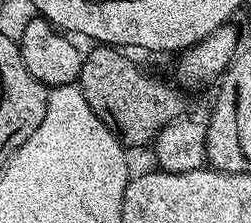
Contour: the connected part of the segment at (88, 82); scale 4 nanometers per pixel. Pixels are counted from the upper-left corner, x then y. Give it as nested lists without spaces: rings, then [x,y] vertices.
[[[94,44],[89,47],[85,51],[83,60],[82,60],[82,71],[80,72],[80,76],[78,77],[76,85],[84,92],[84,100],[88,100],[88,108],[92,108],[92,112],[96,112],[96,116],[102,123],[107,126],[111,130],[113,134],[116,135],[122,142],[123,146],[127,148],[133,148],[133,146],[146,146],[149,147],[151,143],[153,143],[154,139],[157,138],[158,133],[163,130],[165,126],[168,124],[172,124],[172,120],[176,120],[177,118],[183,117],[184,111],[182,110],[186,106],[186,102],[181,98],[178,93],[180,93],[179,87],[177,85],[165,82],[162,78],[157,78],[154,74],[149,74],[148,71],[145,70],[142,66],[137,66],[136,63],[133,62],[132,59],[129,58],[129,53],[123,52],[121,49],[112,47],[112,46],[103,46],[101,44]]]

